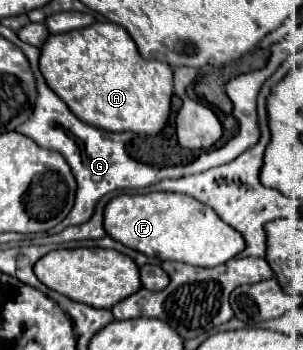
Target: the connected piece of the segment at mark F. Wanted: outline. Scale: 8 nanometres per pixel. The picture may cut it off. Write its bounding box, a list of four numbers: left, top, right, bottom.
[103,193,245,267]

